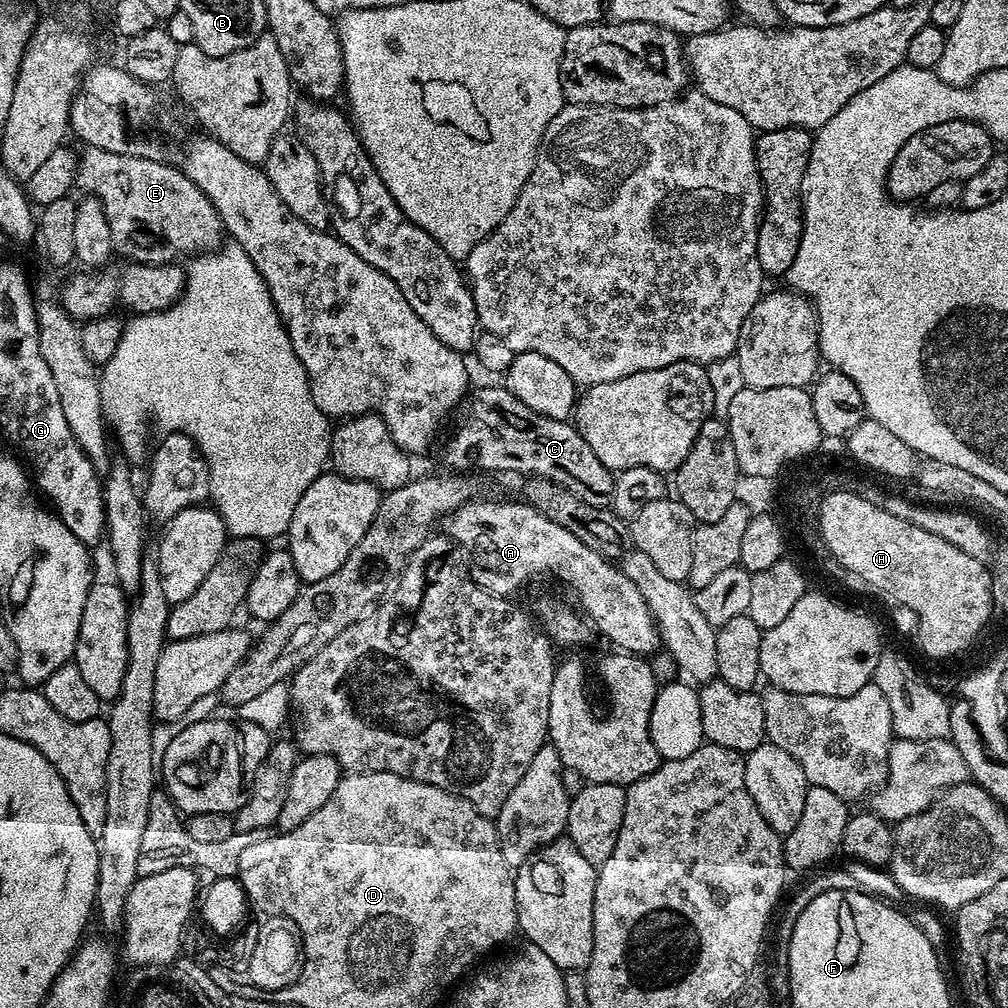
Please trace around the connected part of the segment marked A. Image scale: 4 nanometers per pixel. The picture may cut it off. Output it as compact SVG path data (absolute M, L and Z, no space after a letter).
M473 498L443 517L442 532L466 553L472 580L482 586L482 590L508 598L526 580L549 572L572 587L579 611L591 621L599 635L601 632L610 643L620 647L617 649L628 654L652 654L661 647L660 631L646 606L646 598L638 594L634 582L630 582L617 565L615 568L609 557L590 550L586 542L574 538L570 530L558 526L558 522L550 522L546 514L538 514L538 510L526 502L514 504L510 500L480 499Z

